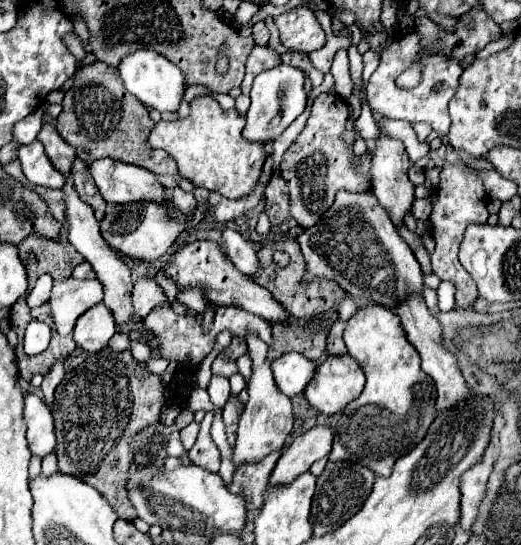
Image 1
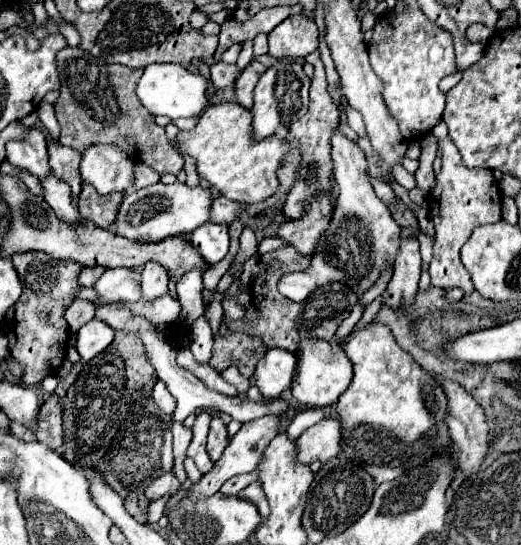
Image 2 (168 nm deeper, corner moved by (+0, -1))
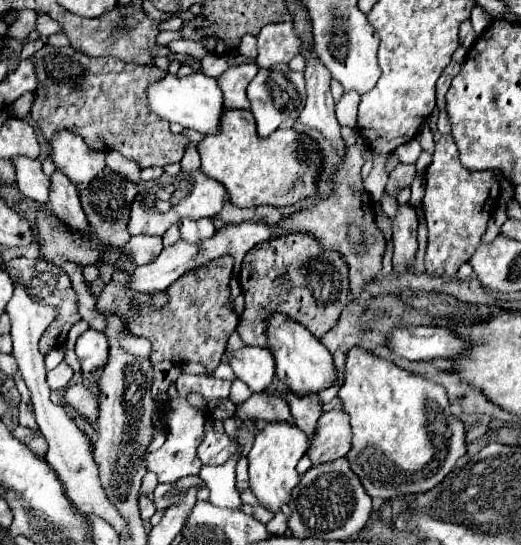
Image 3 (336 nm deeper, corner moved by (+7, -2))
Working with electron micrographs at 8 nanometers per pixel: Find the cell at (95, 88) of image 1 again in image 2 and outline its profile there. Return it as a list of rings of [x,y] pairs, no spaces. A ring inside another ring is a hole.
[[[75,47],[61,49],[57,53],[57,65],[61,75],[61,95],[55,103],[55,115],[61,127],[61,145],[69,145],[79,153],[85,153],[89,145],[117,145],[131,157],[131,161],[147,163],[157,173],[177,175],[183,169],[183,157],[167,141],[165,129],[155,125],[153,115],[135,95],[135,85],[143,69],[107,65]]]

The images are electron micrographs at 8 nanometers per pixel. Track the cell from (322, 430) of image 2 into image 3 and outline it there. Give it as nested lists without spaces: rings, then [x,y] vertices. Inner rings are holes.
[[[342,408],[324,412],[318,420],[308,456],[314,466],[344,458],[350,452],[350,418]]]

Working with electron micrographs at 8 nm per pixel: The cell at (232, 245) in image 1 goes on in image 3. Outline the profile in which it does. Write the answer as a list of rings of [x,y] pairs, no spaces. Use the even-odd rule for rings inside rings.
[[[182,218],[182,220],[178,220],[178,230],[180,230],[182,240],[186,240],[190,244],[200,244],[206,238],[212,238],[216,232],[210,218],[202,218],[202,220]]]

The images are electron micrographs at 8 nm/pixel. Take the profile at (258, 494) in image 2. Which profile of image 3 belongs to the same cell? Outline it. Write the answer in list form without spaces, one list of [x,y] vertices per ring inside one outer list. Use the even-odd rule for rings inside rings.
[[[244,504],[244,506],[242,506],[242,512],[254,516],[254,518],[256,518],[258,522],[262,522],[262,524],[268,524],[268,522],[272,520],[272,516],[274,516],[274,514],[270,514],[270,510],[266,510],[264,506],[248,506],[248,504]]]

